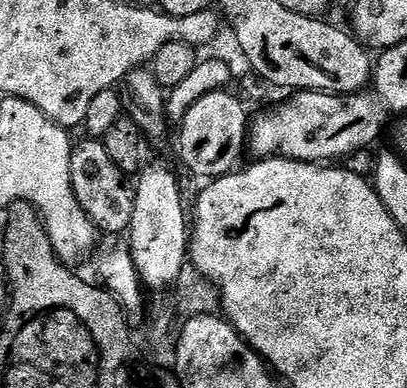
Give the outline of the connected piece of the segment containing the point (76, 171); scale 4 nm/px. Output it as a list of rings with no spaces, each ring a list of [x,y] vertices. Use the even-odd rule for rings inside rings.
[[[85,140],[78,141],[71,151],[71,179],[76,199],[98,231],[125,234],[132,223],[135,186],[131,178],[108,159],[108,151],[101,140]]]

